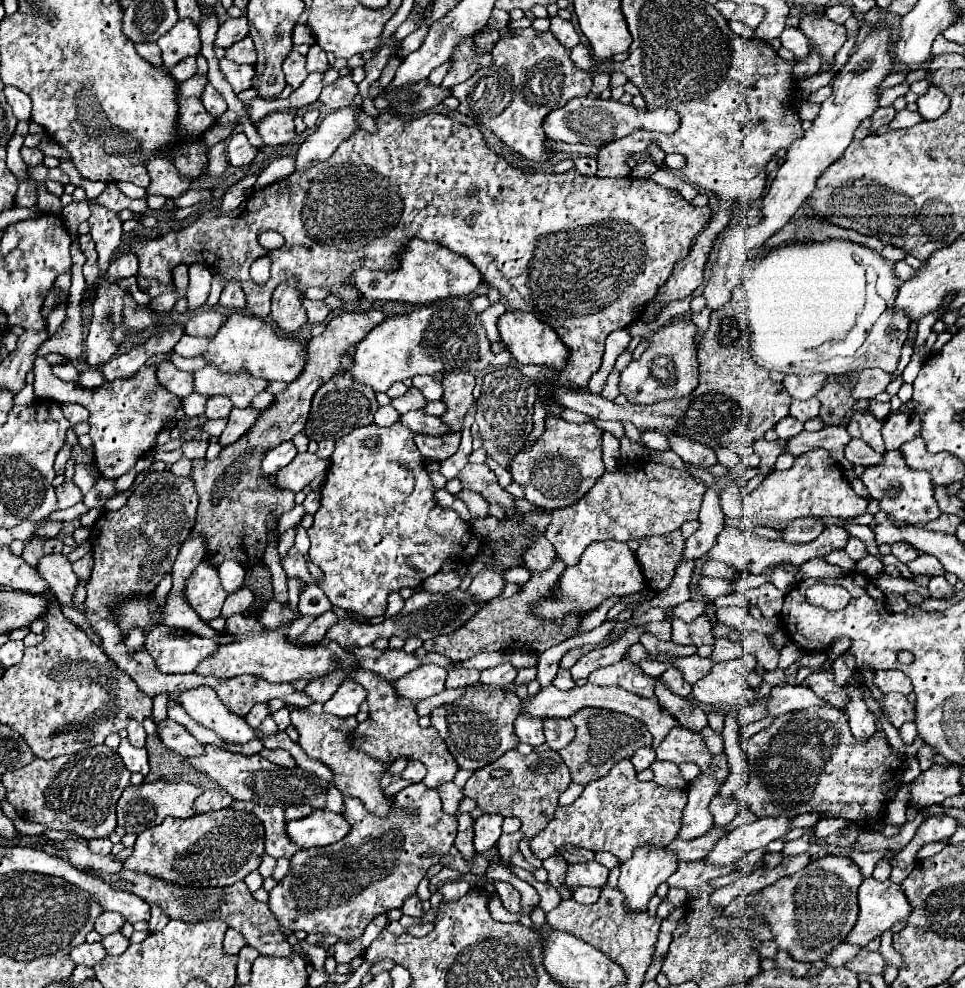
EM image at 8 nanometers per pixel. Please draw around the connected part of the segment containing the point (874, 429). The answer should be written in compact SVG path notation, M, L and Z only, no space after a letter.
M854 412L850 424L846 426L846 430L850 432L852 438L860 438L860 440L864 440L866 444L870 444L874 450L884 452L880 428L882 428L882 422L876 420L876 418L872 416L872 412Z

